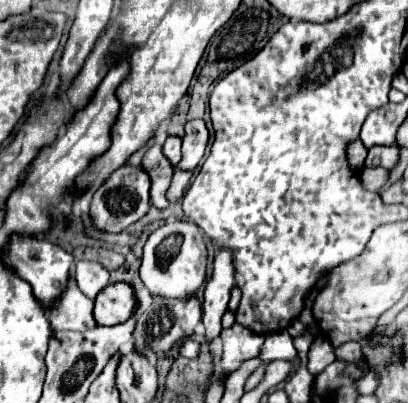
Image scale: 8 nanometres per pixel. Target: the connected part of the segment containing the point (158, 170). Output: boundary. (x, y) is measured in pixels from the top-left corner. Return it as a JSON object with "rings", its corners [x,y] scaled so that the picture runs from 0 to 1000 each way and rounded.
{"rings":[[[373,360],[358,370],[353,390],[348,390],[348,419],[368,434],[373,444],[373,469],[368,469],[368,489],[373,489],[373,509],[387,519],[407,519],[417,504],[407,494],[407,474],[417,464],[422,449],[422,429],[426,414],[417,409],[417,400],[402,390],[397,365]]]}

